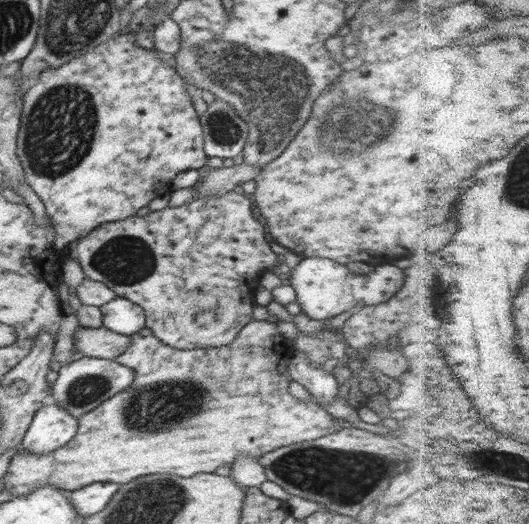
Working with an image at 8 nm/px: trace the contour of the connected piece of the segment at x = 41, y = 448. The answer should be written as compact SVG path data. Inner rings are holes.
M50 400L33 416L21 446L34 455L46 455L70 442L78 427L78 418Z

